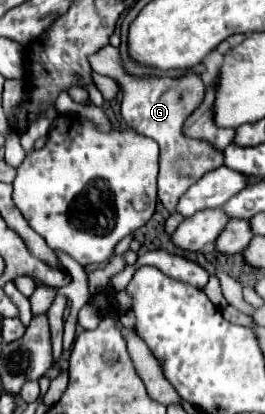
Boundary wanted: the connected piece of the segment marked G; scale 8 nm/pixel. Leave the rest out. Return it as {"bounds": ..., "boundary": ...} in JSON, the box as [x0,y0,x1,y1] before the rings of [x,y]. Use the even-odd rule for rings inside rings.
{"bounds":[89,45,223,213],"boundary":[[[105,45],[101,51],[93,53],[89,57],[91,69],[99,75],[107,75],[121,83],[123,87],[123,103],[121,103],[121,115],[129,127],[133,127],[137,133],[151,137],[159,143],[159,199],[167,207],[169,213],[175,211],[175,205],[179,201],[179,195],[183,195],[195,181],[201,179],[201,175],[217,169],[223,165],[223,153],[213,149],[205,141],[195,141],[191,137],[185,137],[181,127],[183,121],[201,105],[205,95],[203,81],[189,73],[179,79],[171,77],[145,77],[137,79],[123,71],[119,61],[119,49],[113,45]]]}

